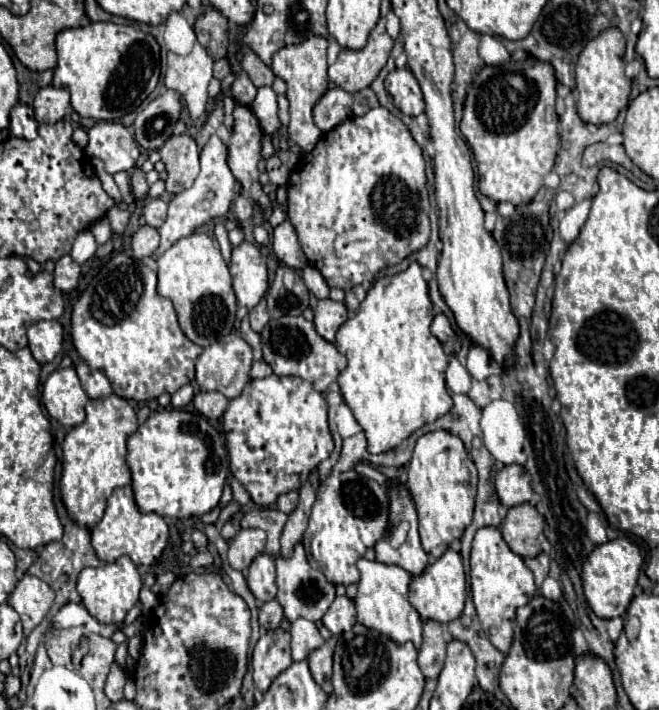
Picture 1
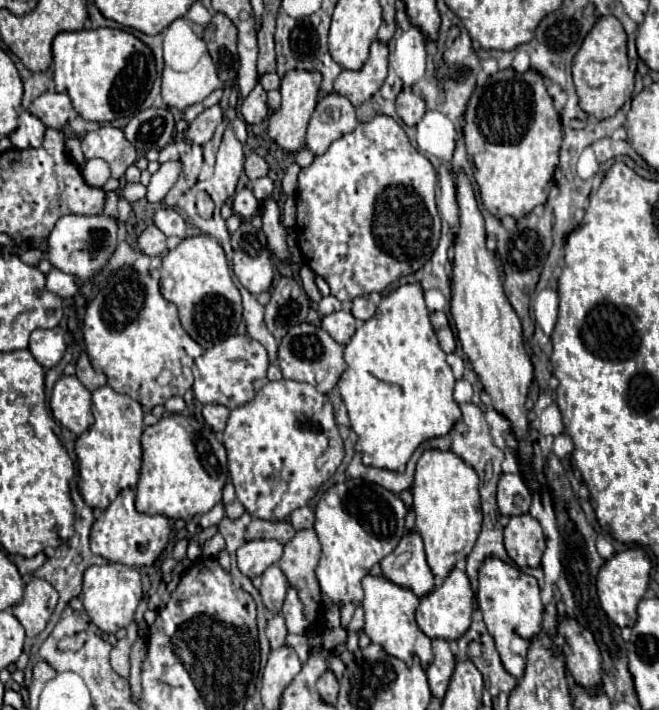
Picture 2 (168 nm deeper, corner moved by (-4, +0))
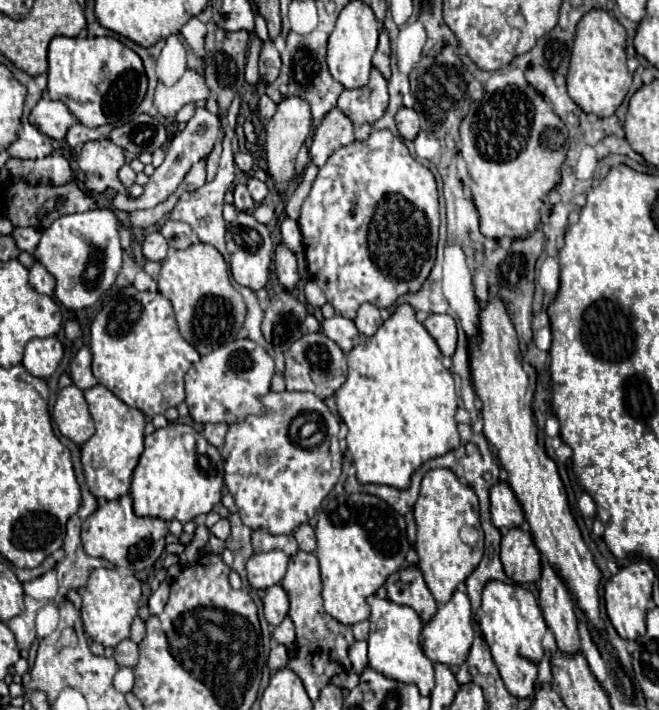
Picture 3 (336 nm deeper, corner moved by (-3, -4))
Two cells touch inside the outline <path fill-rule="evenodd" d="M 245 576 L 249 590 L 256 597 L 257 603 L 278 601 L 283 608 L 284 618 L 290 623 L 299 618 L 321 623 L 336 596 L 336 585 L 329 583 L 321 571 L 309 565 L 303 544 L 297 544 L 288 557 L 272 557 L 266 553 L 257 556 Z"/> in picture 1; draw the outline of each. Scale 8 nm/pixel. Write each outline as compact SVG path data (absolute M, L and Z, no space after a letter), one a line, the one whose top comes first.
M297 544L288 557L275 555L274 566L276 566L278 586L276 601L283 608L284 618L290 623L299 618L321 623L331 603L335 600L336 585L329 583L321 571L309 565L303 544Z
M266 553L257 556L245 576L249 590L256 597L257 603L276 600L278 586L274 557Z

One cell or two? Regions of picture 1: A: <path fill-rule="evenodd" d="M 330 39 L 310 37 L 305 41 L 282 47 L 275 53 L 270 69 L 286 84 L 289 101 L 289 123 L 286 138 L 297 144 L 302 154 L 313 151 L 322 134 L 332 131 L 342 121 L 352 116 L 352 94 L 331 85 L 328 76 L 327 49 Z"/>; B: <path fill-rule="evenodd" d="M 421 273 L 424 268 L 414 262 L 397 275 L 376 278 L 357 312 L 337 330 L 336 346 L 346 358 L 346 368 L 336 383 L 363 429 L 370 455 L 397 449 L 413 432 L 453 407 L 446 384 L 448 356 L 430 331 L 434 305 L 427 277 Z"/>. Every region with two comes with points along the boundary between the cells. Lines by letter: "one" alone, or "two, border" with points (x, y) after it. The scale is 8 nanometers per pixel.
A: two, border (331, 86), (314, 103), (311, 111), (312, 120), (322, 133)
B: one

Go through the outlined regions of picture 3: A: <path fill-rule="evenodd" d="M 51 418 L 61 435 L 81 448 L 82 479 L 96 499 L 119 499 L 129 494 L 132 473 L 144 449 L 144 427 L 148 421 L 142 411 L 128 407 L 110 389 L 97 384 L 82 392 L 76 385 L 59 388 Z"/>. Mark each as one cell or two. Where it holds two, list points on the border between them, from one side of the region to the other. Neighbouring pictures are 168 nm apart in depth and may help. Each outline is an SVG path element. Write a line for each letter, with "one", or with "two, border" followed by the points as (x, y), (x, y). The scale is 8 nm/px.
A: two, border (84, 392), (83, 396), (94, 423), (94, 431), (81, 448)

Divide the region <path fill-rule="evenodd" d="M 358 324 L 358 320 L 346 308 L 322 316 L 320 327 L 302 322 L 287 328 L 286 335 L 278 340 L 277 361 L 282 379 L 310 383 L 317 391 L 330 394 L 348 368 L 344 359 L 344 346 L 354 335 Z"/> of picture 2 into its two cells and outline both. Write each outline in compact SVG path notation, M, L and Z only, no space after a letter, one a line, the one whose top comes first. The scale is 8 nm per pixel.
M346 308L322 316L320 328L329 333L329 336L337 341L337 343L345 346L354 335L358 324L358 320L355 320L349 308Z
M306 322L290 326L286 335L278 340L277 361L282 371L282 379L310 383L324 394L331 393L342 373L348 368L344 359L344 345L337 343L319 326L315 327Z

